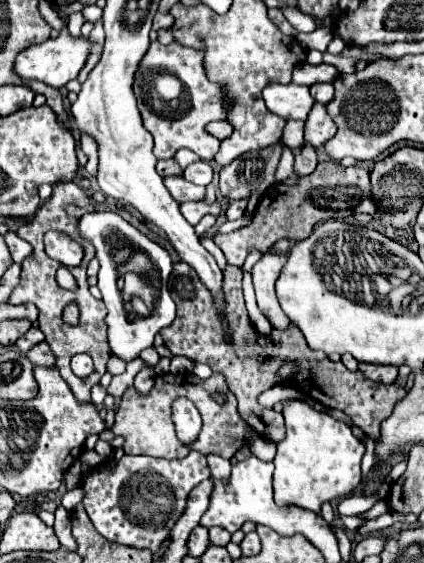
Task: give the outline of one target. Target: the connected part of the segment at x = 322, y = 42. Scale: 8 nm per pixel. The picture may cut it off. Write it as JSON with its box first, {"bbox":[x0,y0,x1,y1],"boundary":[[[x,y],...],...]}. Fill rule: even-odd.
{"bbox":[297,27,333,53],"boundary":[[[319,27],[313,33],[299,33],[297,41],[305,47],[305,49],[319,49],[321,53],[327,51],[327,45],[331,43],[333,35],[329,27]]]}

